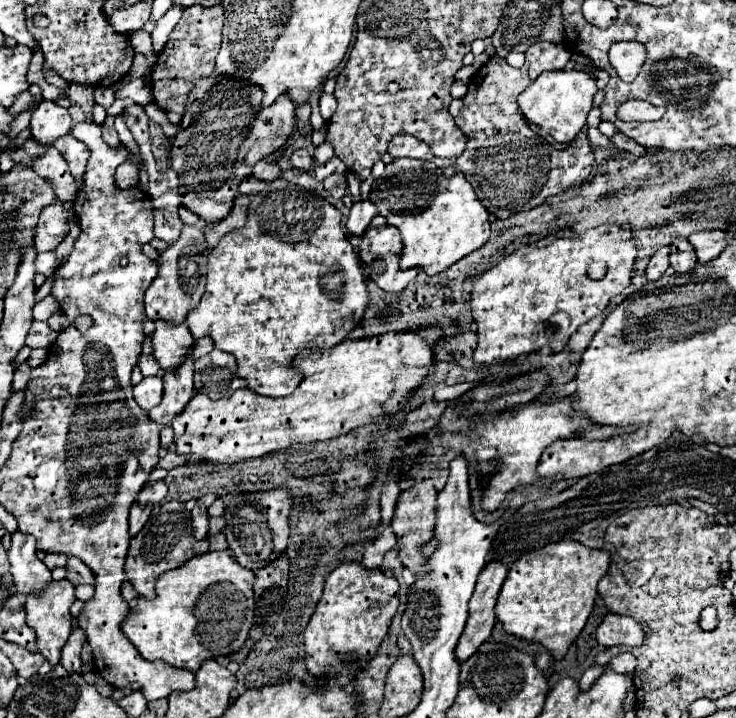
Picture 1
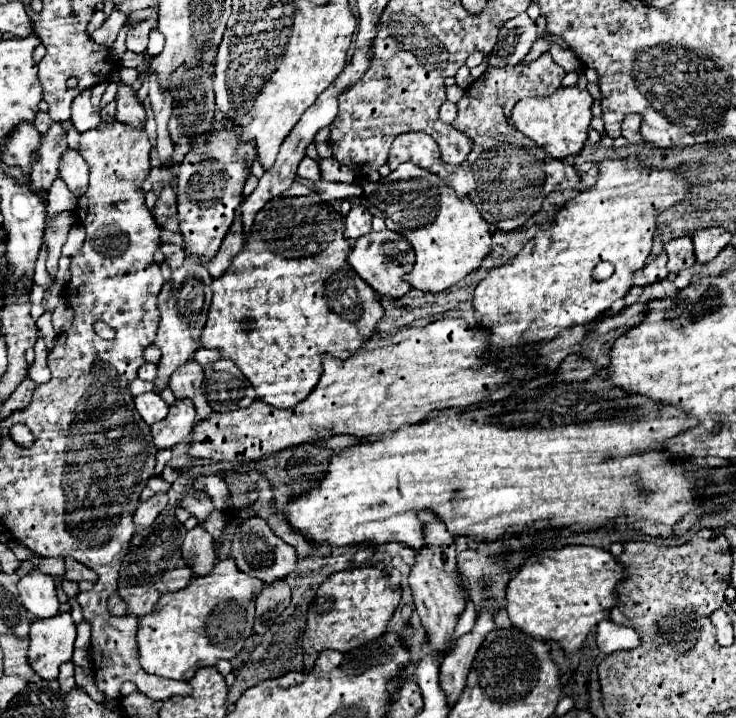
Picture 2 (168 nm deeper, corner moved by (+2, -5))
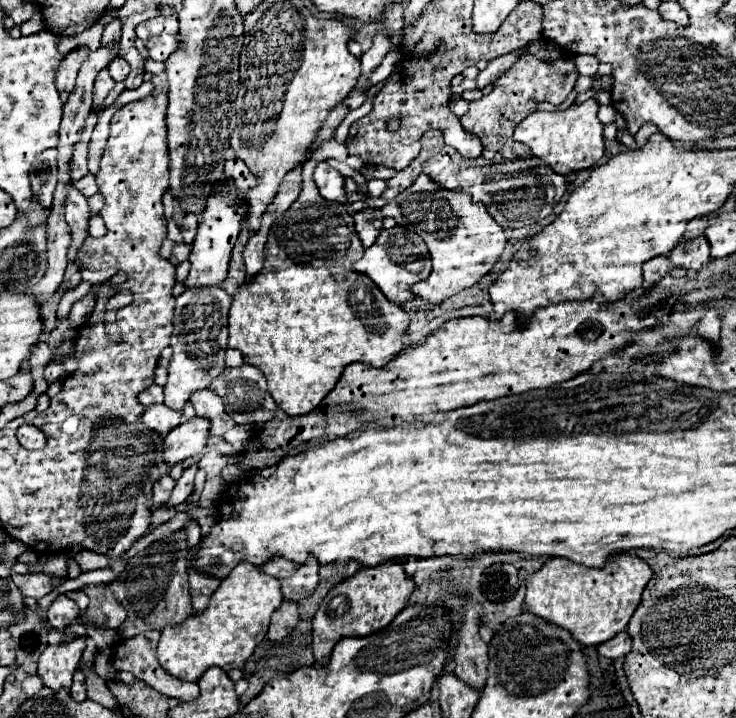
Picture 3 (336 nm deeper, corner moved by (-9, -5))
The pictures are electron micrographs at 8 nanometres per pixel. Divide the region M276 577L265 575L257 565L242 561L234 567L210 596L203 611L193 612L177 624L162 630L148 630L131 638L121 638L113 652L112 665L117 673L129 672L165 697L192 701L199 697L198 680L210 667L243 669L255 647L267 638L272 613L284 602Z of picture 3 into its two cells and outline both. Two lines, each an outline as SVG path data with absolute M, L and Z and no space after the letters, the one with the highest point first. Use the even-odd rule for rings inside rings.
M242 561L234 567L210 596L203 611L193 612L177 624L161 630L157 662L166 673L184 682L197 682L210 667L243 669L255 647L267 638L272 613L284 602L276 577L265 575L257 565Z
M148 630L131 638L121 638L111 649L114 670L117 673L130 671L136 677L136 680L144 681L161 695L179 699L179 702L192 701L198 698L200 694L198 682L184 682L172 677L160 668L160 664L157 662L157 643L160 636L161 630Z

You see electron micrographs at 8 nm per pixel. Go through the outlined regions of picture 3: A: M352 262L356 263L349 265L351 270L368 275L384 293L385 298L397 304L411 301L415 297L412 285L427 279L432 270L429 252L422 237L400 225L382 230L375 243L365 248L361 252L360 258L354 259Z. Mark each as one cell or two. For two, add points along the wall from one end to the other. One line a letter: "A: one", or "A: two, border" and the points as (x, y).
A: one

